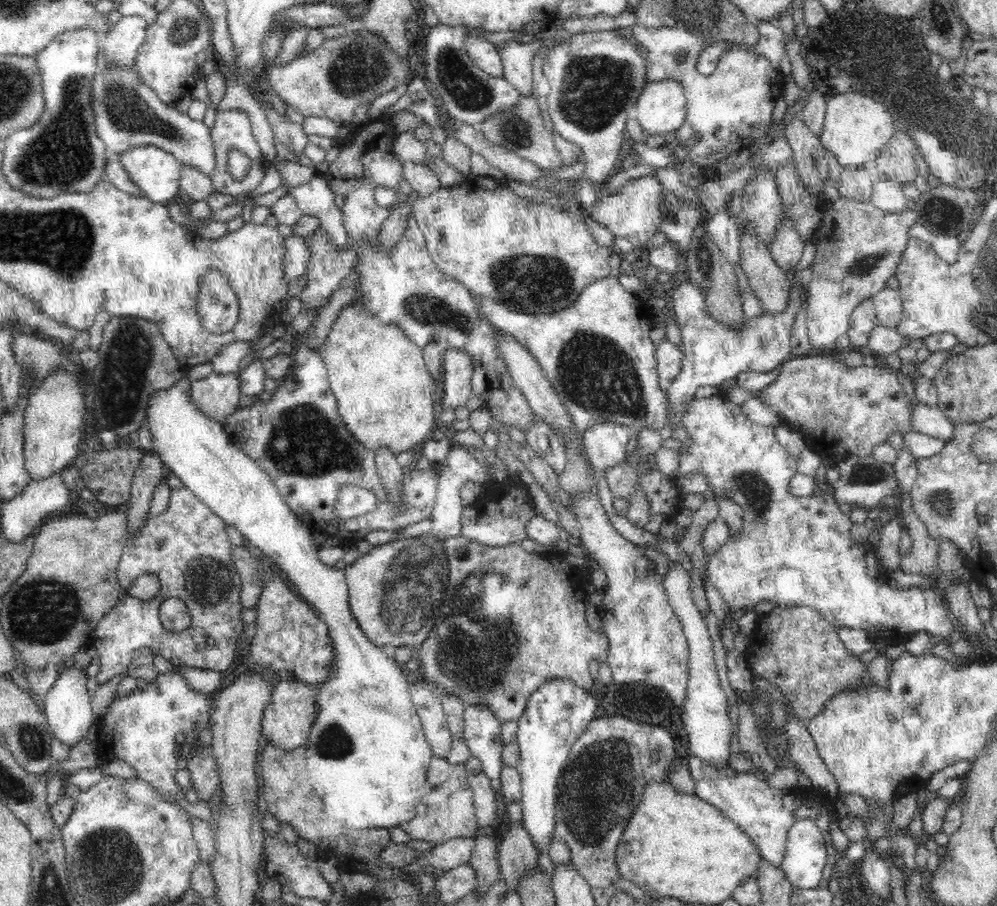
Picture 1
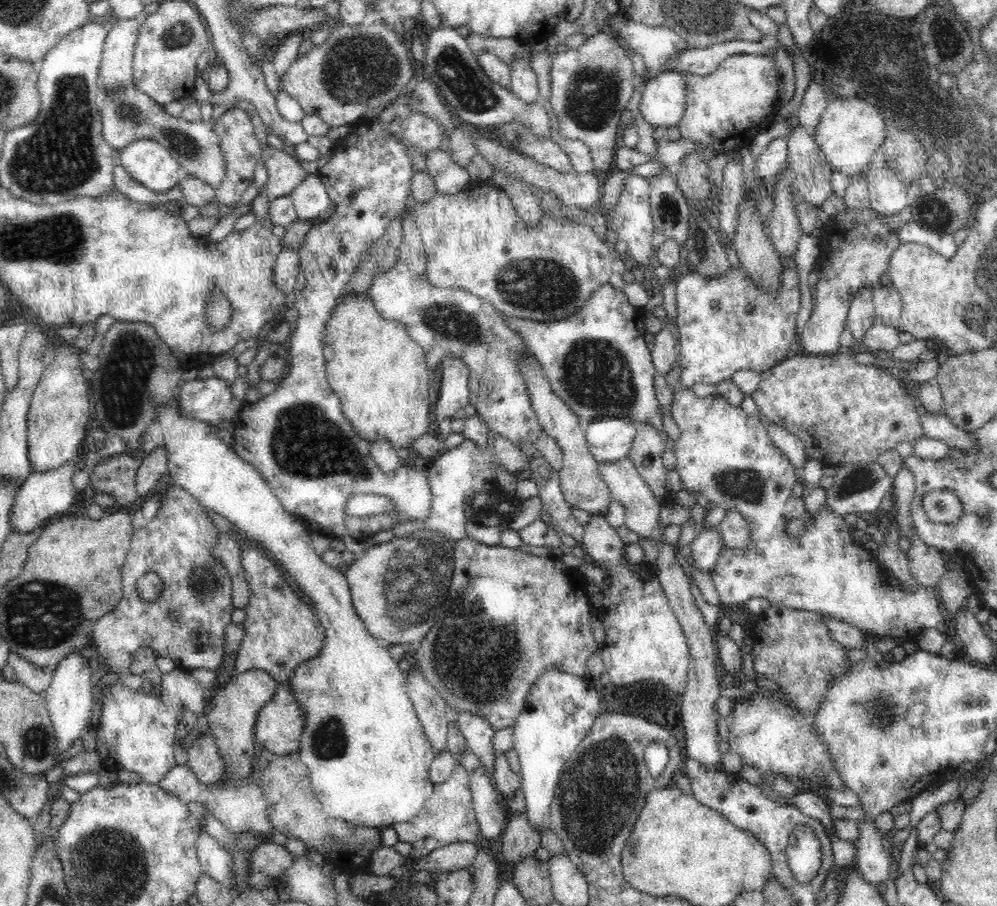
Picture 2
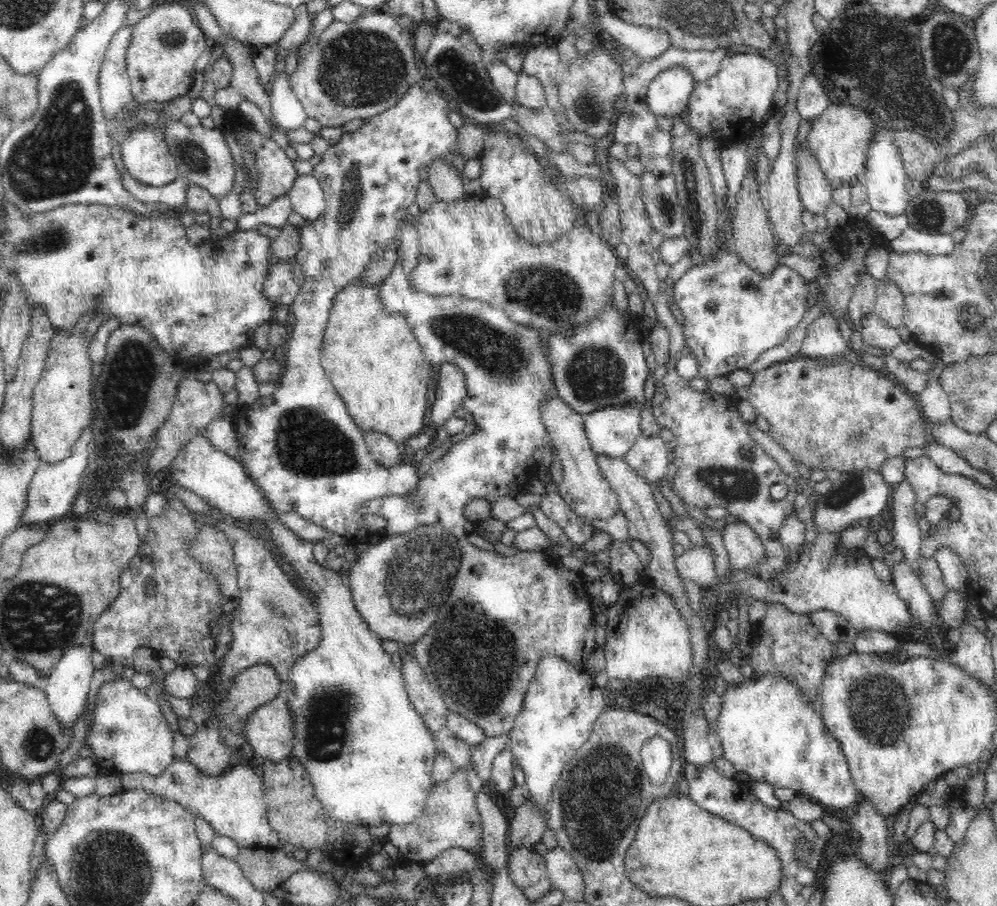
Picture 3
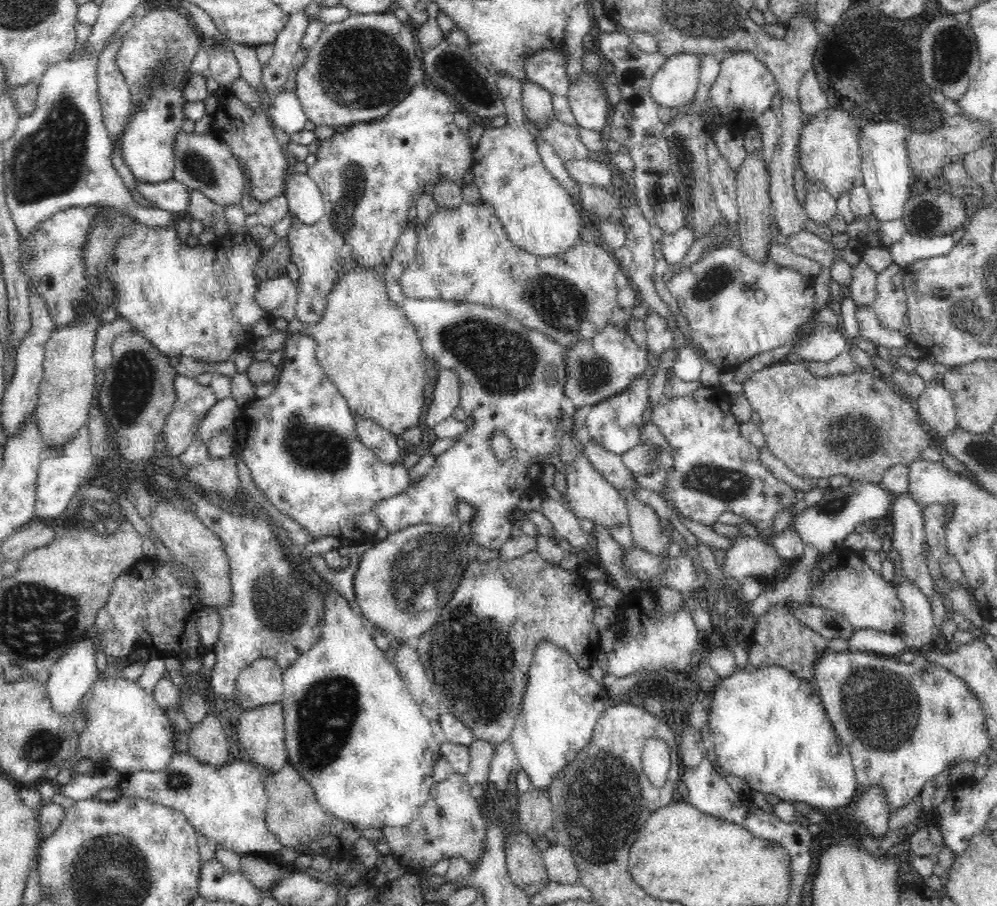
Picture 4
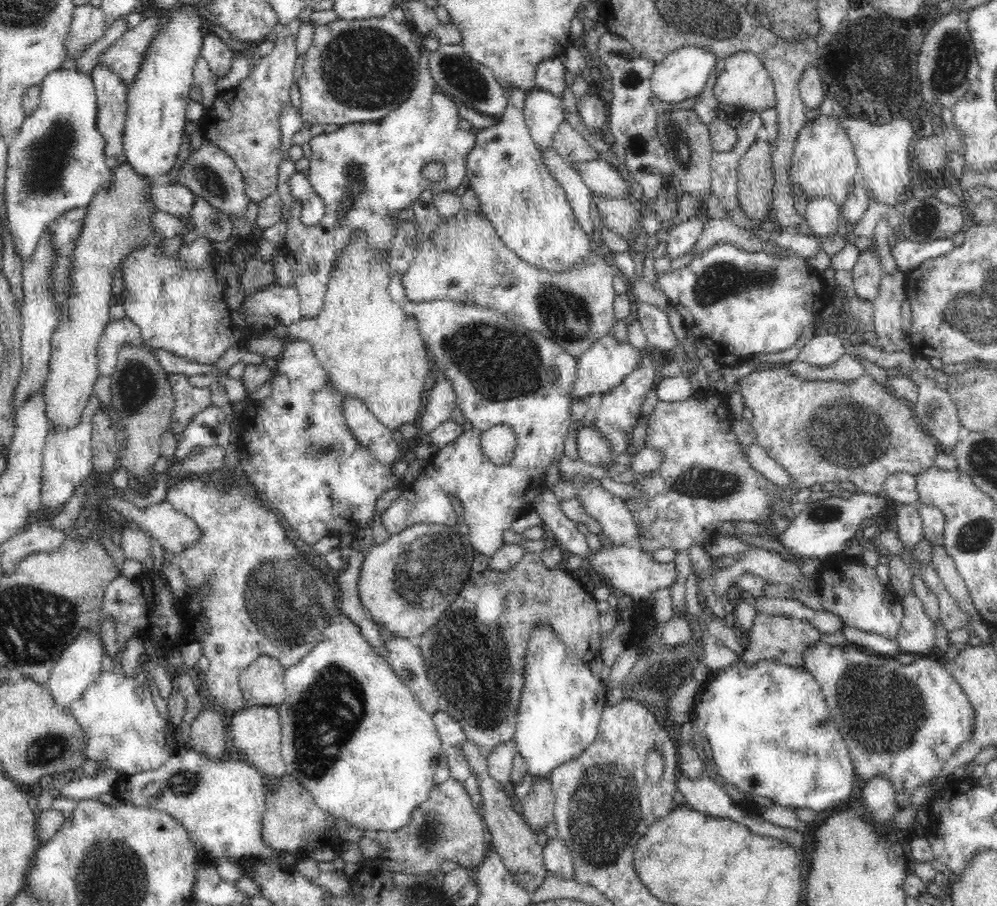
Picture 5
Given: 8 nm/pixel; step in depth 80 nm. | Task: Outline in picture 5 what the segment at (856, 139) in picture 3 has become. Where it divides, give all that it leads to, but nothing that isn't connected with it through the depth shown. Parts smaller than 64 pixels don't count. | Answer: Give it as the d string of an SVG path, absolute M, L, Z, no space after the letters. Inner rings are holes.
M820 116L802 128L794 146L794 154L792 154L792 192L794 188L798 188L807 200L811 197L826 197L841 206L855 188L854 176L857 171L860 170L854 144L848 139L848 132L844 131L844 126L840 128L836 116Z

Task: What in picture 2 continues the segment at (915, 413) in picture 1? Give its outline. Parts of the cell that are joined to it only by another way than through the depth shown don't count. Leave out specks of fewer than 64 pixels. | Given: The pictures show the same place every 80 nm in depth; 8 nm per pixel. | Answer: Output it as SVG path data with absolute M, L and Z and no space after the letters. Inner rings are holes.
M921 412L922 434L926 438L933 438L945 442L949 447L958 447L964 451L973 451L980 448L978 441L973 444L969 432L958 428L944 412L930 414Z

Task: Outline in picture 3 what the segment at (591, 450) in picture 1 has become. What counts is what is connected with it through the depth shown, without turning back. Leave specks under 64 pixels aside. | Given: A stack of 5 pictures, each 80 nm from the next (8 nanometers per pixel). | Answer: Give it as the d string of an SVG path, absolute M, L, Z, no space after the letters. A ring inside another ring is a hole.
M636 402L590 413L583 425L594 454L623 458L641 434L640 413Z

